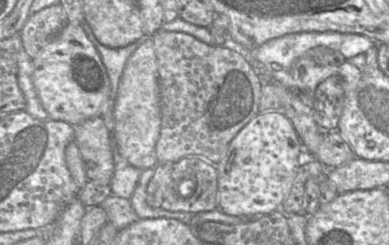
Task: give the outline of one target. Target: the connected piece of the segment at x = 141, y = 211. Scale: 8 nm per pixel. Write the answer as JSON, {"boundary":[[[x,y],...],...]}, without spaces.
{"boundary":[[[154,168],[141,172],[136,188],[131,196],[130,203],[139,219],[170,218],[189,224],[193,214],[185,212],[171,212],[161,208],[152,208],[146,202],[148,183],[154,175]]]}

